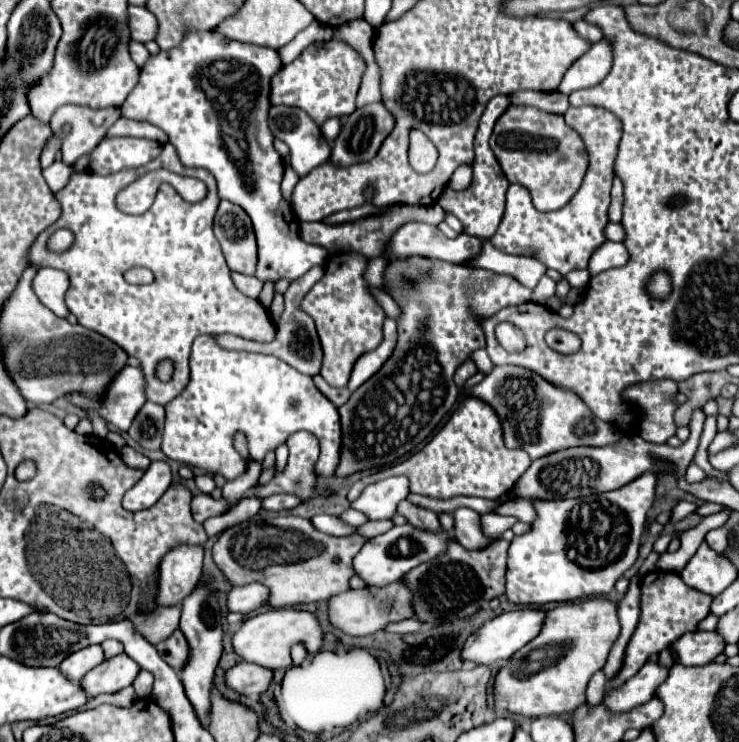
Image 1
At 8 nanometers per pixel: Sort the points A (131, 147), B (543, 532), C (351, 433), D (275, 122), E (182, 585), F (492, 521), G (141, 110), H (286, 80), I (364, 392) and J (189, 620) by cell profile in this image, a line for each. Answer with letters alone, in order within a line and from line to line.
A
B
C I
D
E
F
G
H
J

